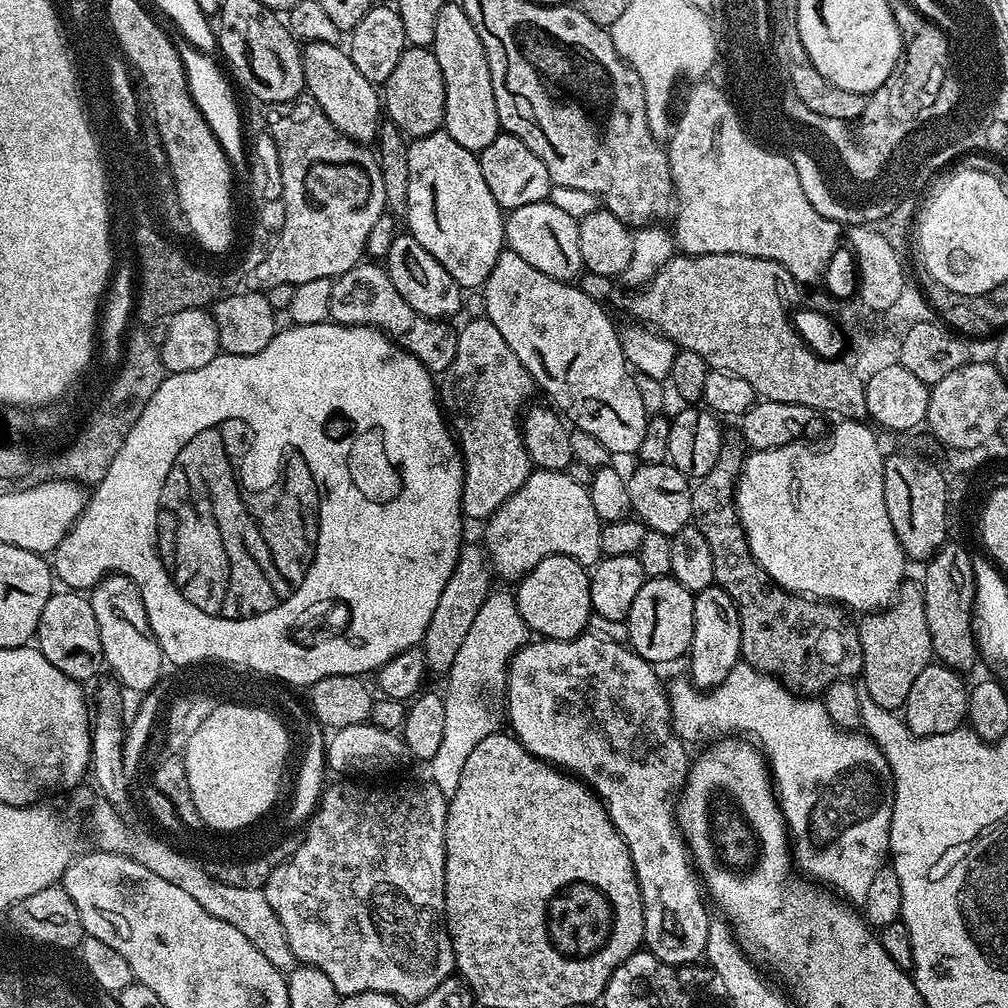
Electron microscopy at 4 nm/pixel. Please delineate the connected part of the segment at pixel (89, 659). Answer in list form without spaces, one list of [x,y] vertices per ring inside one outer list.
[[[76,590],[53,591],[46,606],[42,606],[42,618],[36,627],[34,644],[46,662],[58,666],[62,674],[81,682],[95,681],[101,675],[100,667],[103,669],[106,664],[98,618],[94,618],[91,599]]]

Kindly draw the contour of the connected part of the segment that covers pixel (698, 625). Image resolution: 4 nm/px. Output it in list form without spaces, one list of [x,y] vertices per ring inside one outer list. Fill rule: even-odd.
[[[715,586],[694,595],[694,638],[690,649],[691,683],[701,690],[712,690],[724,683],[726,674],[741,659],[742,626],[736,603],[726,590]]]

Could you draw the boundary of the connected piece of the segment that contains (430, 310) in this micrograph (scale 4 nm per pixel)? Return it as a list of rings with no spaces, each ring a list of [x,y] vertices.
[[[397,234],[386,257],[386,271],[390,282],[394,282],[394,290],[414,306],[418,314],[429,318],[452,318],[460,308],[462,289],[450,274],[436,261],[434,254],[422,246],[410,234]]]

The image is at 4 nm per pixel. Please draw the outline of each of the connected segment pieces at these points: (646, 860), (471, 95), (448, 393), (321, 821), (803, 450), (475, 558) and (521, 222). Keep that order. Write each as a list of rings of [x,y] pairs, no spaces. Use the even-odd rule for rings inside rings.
[[[585,634],[576,637],[574,640],[540,638],[535,642],[525,644],[513,656],[512,663],[508,669],[508,686],[506,689],[507,723],[509,725],[512,723],[513,729],[511,728],[511,731],[516,739],[524,745],[524,749],[527,752],[537,756],[539,760],[547,760],[548,763],[557,765],[561,769],[575,774],[603,800],[608,817],[614,822],[617,830],[624,835],[624,841],[632,855],[632,861],[636,870],[636,880],[640,883],[640,896],[644,899],[644,944],[647,951],[653,952],[658,959],[667,964],[677,966],[695,965],[695,960],[699,956],[701,959],[708,951],[710,919],[708,920],[708,908],[704,905],[705,897],[702,895],[702,888],[698,883],[697,873],[690,863],[690,853],[685,841],[678,835],[678,820],[674,815],[674,801],[677,799],[678,793],[683,789],[688,778],[690,755],[688,756],[687,750],[684,749],[683,742],[672,733],[674,713],[670,707],[669,697],[666,695],[666,688],[660,685],[660,680],[656,677],[657,669],[649,664],[648,661],[643,660],[637,652],[633,652],[631,647],[625,646],[623,643],[620,645],[616,640],[607,640],[604,636]]]
[[[445,2],[438,10],[438,22],[434,22],[434,42],[432,53],[442,66],[442,78],[446,86],[446,110],[443,131],[466,146],[466,150],[479,154],[494,138],[501,135],[498,106],[494,102],[494,86],[490,78],[488,52],[482,46],[482,38],[477,24],[470,22],[463,3]]]
[[[486,318],[479,319],[459,329],[458,354],[454,354],[454,362],[443,373],[444,388],[442,384],[438,392],[443,407],[456,415],[450,424],[464,458],[462,507],[469,521],[483,521],[491,516],[534,471],[522,431],[522,409],[534,389],[532,375],[518,362],[518,354],[510,350],[506,338],[498,334],[498,326]]]
[[[332,784],[323,790],[319,805],[312,813],[303,833],[303,840],[298,850],[293,852],[283,864],[269,874],[262,891],[270,910],[278,914],[282,930],[286,930],[286,942],[294,950],[297,961],[309,968],[317,968],[334,982],[334,990],[341,997],[353,996],[359,992],[385,992],[401,1001],[415,1002],[426,998],[438,982],[453,975],[456,968],[456,955],[452,949],[452,940],[448,936],[448,925],[444,919],[444,835],[448,817],[449,797],[442,794],[436,784],[396,784],[393,788],[371,788],[370,785]]]
[[[844,420],[837,424],[840,425],[837,426],[832,441],[829,442],[828,448],[822,449],[821,452],[807,448],[807,443],[804,442],[787,444],[781,448],[771,448],[765,452],[753,451],[741,469],[740,478],[734,489],[736,512],[740,515],[740,524],[744,527],[752,556],[763,566],[766,574],[777,588],[782,588],[786,592],[803,594],[809,598],[819,598],[825,602],[837,602],[849,609],[857,608],[860,614],[867,614],[885,607],[895,597],[905,579],[906,557],[899,546],[898,538],[895,537],[894,527],[892,527],[890,516],[887,514],[886,498],[884,497],[885,453],[880,453],[880,444],[876,441],[875,434],[867,428],[867,423],[859,420]]]
[[[471,542],[465,543],[460,551],[460,558],[454,568],[454,574],[450,576],[450,582],[446,584],[446,590],[442,590],[442,598],[438,598],[438,607],[434,609],[434,615],[430,618],[430,626],[426,626],[426,634],[422,641],[424,662],[429,673],[440,672],[446,674],[450,666],[454,666],[454,654],[458,654],[458,646],[466,639],[470,626],[474,623],[474,614],[478,614],[478,606],[488,597],[490,585],[490,568],[486,563],[486,552],[483,547],[475,548]]]
[[[539,200],[530,206],[518,206],[504,217],[504,239],[507,247],[518,258],[530,262],[534,270],[542,270],[555,280],[575,281],[581,275],[584,263],[578,250],[578,220],[553,202]]]

